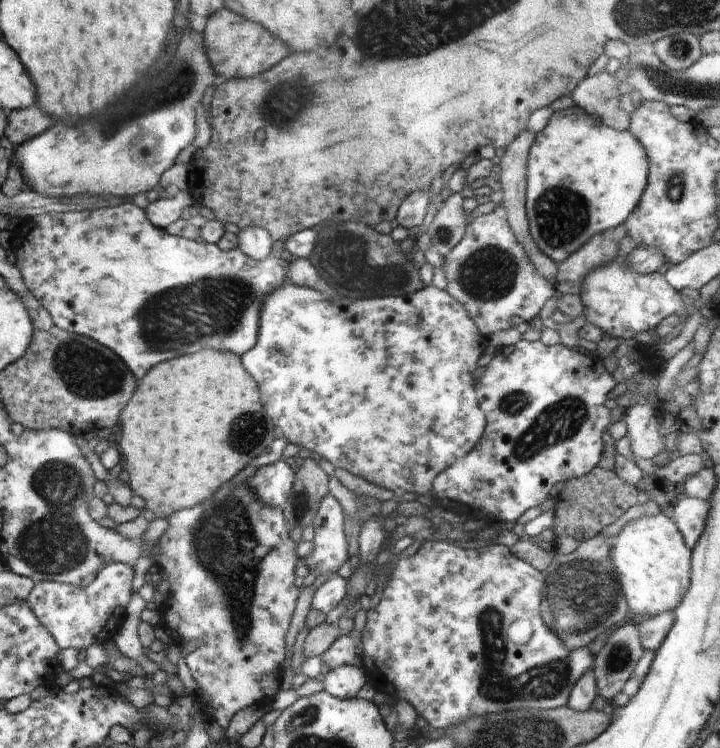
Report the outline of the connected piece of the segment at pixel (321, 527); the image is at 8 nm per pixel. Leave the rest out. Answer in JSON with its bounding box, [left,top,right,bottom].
[305,494,354,577]

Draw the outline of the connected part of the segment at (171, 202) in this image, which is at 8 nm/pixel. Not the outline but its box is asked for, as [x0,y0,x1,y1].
[143,192,191,230]

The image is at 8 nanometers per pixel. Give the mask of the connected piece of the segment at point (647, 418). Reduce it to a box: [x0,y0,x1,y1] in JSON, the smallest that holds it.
[625,403,669,459]

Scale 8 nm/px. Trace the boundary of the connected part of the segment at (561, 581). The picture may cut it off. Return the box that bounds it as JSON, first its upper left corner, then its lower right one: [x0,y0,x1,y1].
[539,535,630,650]

